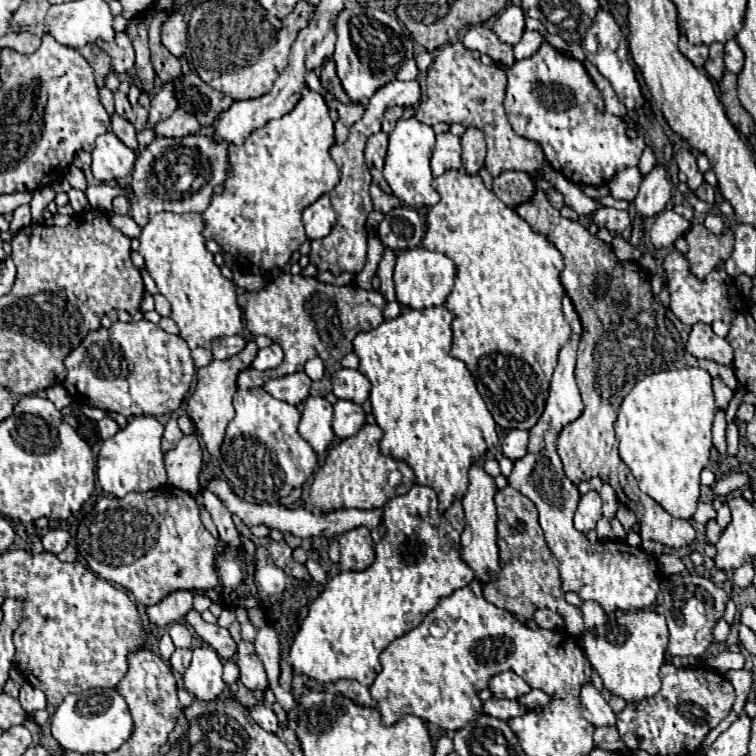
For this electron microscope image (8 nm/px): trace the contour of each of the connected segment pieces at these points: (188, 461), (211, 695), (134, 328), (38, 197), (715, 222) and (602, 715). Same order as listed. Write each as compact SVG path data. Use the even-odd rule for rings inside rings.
M194 427L192 435L182 437L182 441L176 445L176 449L168 451L164 457L166 471L168 471L168 483L188 491L190 495L196 495L200 491L198 475L202 467L202 445L198 437L198 429Z
M212 647L194 649L190 667L184 673L184 687L202 701L212 701L222 693L222 661Z
M146 319L132 321L132 323L116 321L110 329L100 327L96 331L90 331L84 337L84 341L70 351L70 355L64 359L64 365L68 371L64 379L64 387L76 403L106 409L106 411L116 411L124 417L132 417L132 415L158 417L176 411L184 395L188 393L192 377L196 373L190 349L184 343L184 339L180 335L168 335L158 325Z
M52 186L42 187L33 192L33 198L30 202L30 211L32 219L43 223L43 211L47 208L48 204L54 201L56 192Z
M708 213L706 219L704 219L704 227L708 227L712 233L720 233L726 225L724 225L724 221L716 213Z
M584 683L584 687L580 689L580 703L584 709L584 717L592 725L600 727L600 725L614 725L616 723L614 711L610 709L610 705L602 697L602 693L592 683Z

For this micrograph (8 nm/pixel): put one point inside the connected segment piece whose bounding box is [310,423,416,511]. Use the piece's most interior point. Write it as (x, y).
(355, 474)

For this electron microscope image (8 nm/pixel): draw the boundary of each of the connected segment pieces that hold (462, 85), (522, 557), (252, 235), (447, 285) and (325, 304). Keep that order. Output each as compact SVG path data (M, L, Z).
M460 41L448 43L442 47L442 51L434 59L434 63L428 67L426 101L420 102L415 117L426 125L460 123L464 127L480 129L488 143L486 169L492 173L492 177L498 177L500 173L510 171L510 169L524 171L524 173L534 173L536 169L544 169L544 179L554 183L554 187L564 195L564 201L568 207L572 207L582 217L592 215L592 211L600 209L602 203L586 197L572 181L568 181L564 175L560 175L552 167L548 167L540 145L514 135L510 123L506 121L506 113L502 107L504 89L506 89L504 69L500 69L498 65L490 65L490 67L482 65L480 61L476 61L472 57L472 53Z
M506 485L494 497L498 507L498 547L500 547L500 577L484 585L484 597L494 603L496 607L506 609L512 617L526 623L532 619L534 607L536 609L554 609L566 621L566 631L574 637L582 635L584 623L580 609L568 605L564 601L564 592L560 587L560 577L556 557L548 551L544 543L544 531L540 531L538 511L536 505L526 497L520 495L514 487Z
M304 85L300 103L284 115L282 119L272 119L264 127L250 133L250 137L244 141L242 147L228 147L230 155L230 177L224 183L224 193L214 195L210 207L202 213L206 227L204 237L214 239L222 245L222 249L236 259L248 261L240 263L240 269L244 273L268 273L272 267L284 267L290 259L290 255L306 241L304 223L302 223L302 209L312 205L320 195L332 191L336 183L340 181L340 169L336 167L330 149L336 143L334 137L334 121L330 117L330 109L337 110L344 107L325 89L325 98L312 91L308 85Z
M414 247L398 253L396 267L394 267L394 285L396 285L396 299L400 305L406 305L410 309L424 309L424 307L434 307L442 305L452 291L456 277L456 265L452 263L450 257L444 253L428 251L424 247Z
M280 273L280 277L276 277L274 281L270 281L264 289L260 289L260 291L246 291L244 295L240 295L240 297L238 297L238 303L240 303L242 311L244 311L246 327L250 329L250 333L270 337L270 339L276 341L276 343L282 347L282 351L284 351L284 361L282 361L282 365L276 367L276 369L256 371L254 367L248 367L248 369L240 372L240 375L238 375L238 387L240 387L240 389L244 389L244 387L262 387L262 381L264 381L264 379L302 371L306 361L310 361L310 359L314 359L314 357L320 357L320 359L324 361L326 373L324 373L324 379L322 379L322 381L312 383L312 395L322 395L322 397L324 397L324 395L328 395L330 389L332 389L330 373L332 373L332 369L334 369L336 363L338 363L338 369L340 369L342 357L352 351L352 339L356 337L356 333L358 333L358 331L368 331L368 329L372 329L372 327L378 327L378 325L384 321L382 309L384 309L384 305L386 305L386 299L384 299L380 293L360 289L358 285L334 287L334 285L320 283L320 281L314 279L314 277Z

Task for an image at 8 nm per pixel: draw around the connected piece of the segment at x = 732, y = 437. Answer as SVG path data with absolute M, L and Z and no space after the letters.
M730 421L728 427L726 427L726 443L728 443L728 455L730 455L730 457L736 455L736 451L738 451L738 441L740 441L740 435L738 435L736 421Z

